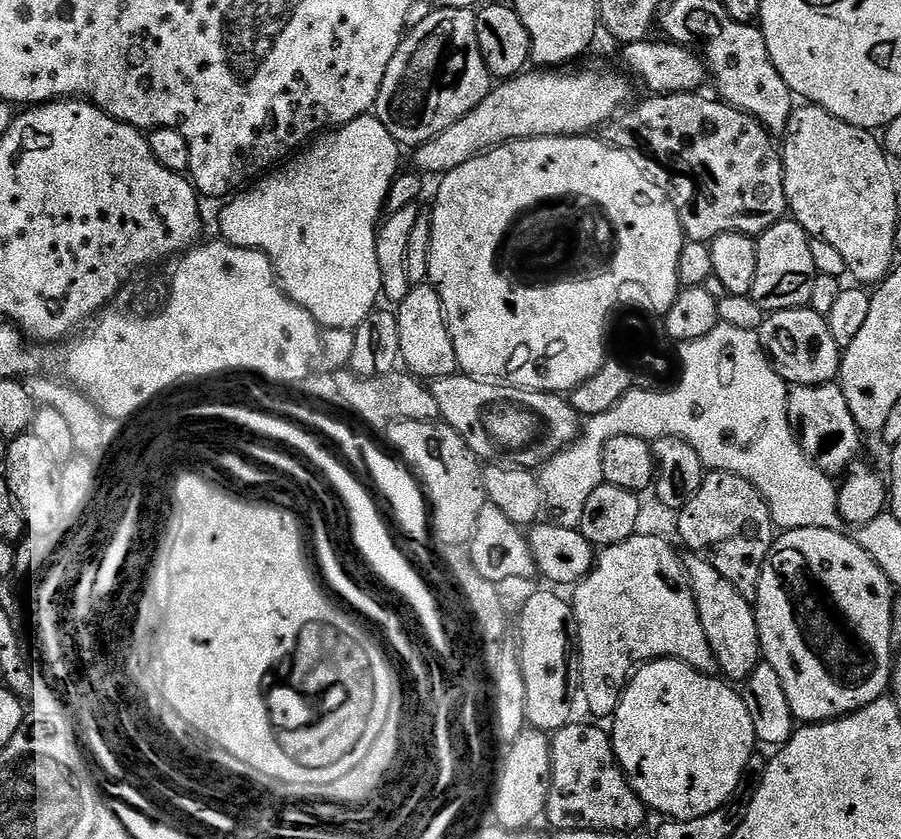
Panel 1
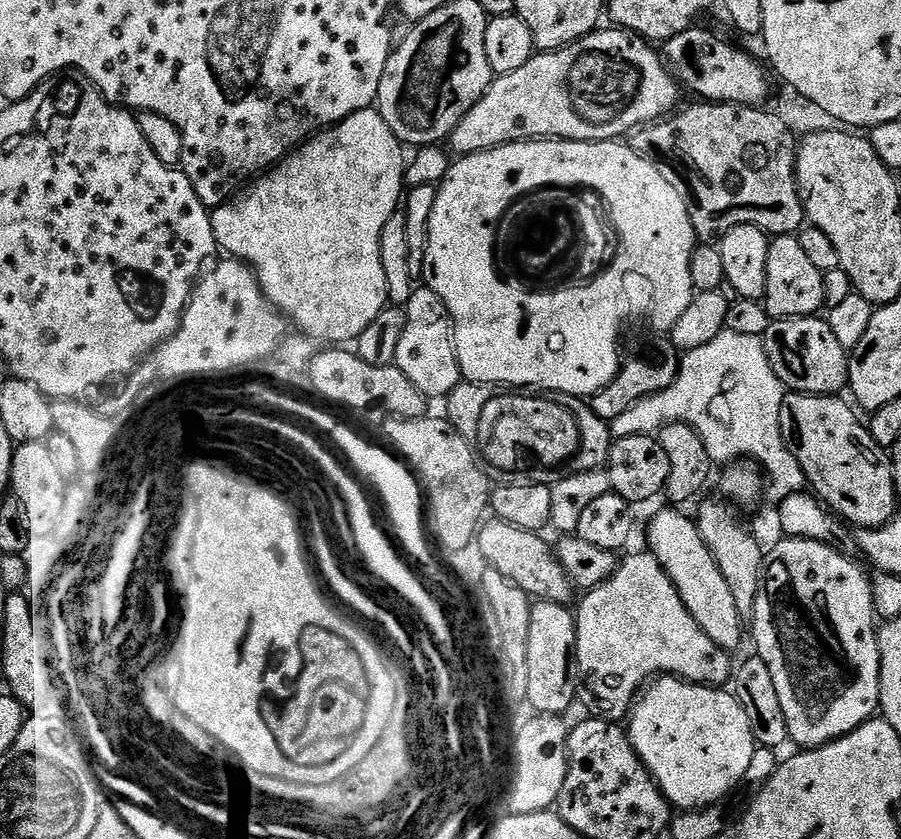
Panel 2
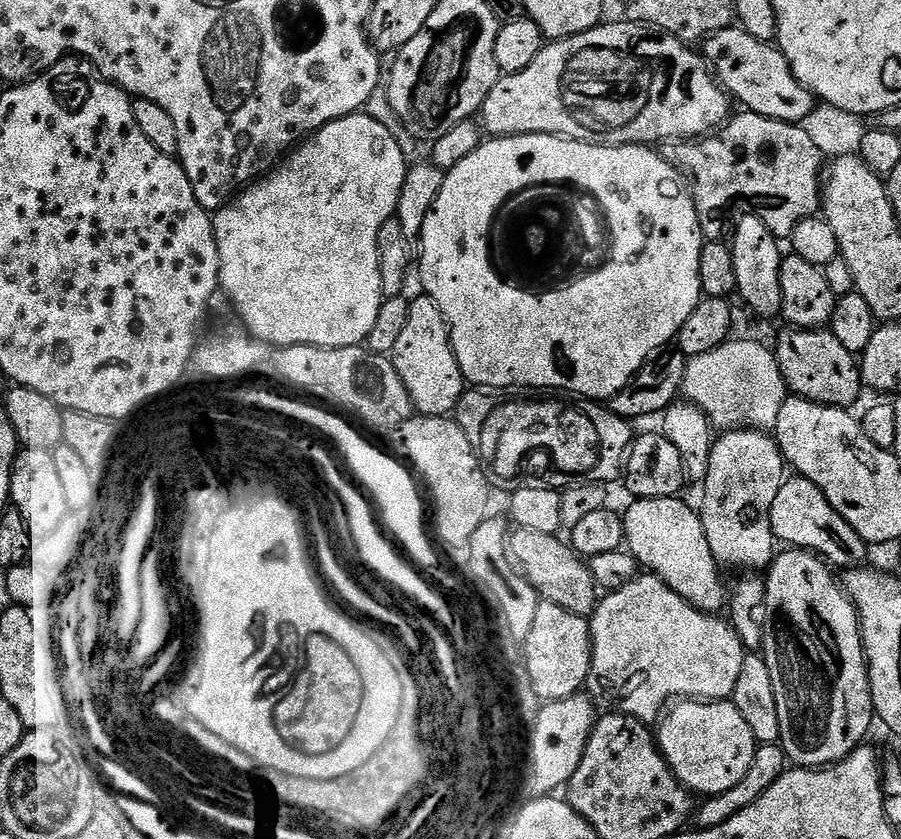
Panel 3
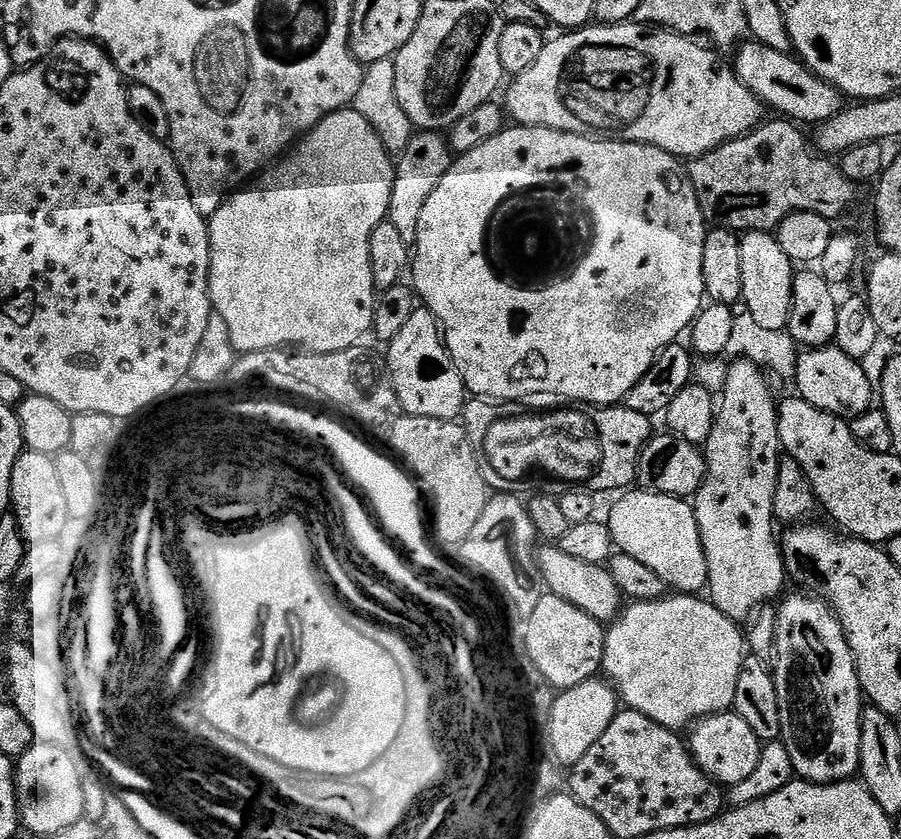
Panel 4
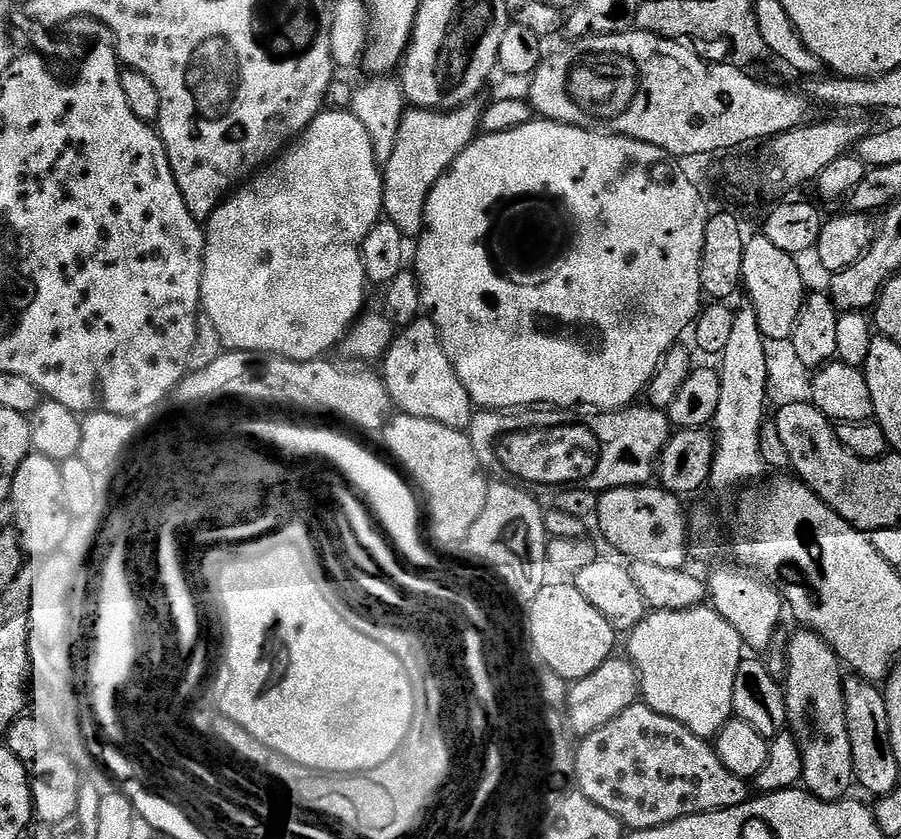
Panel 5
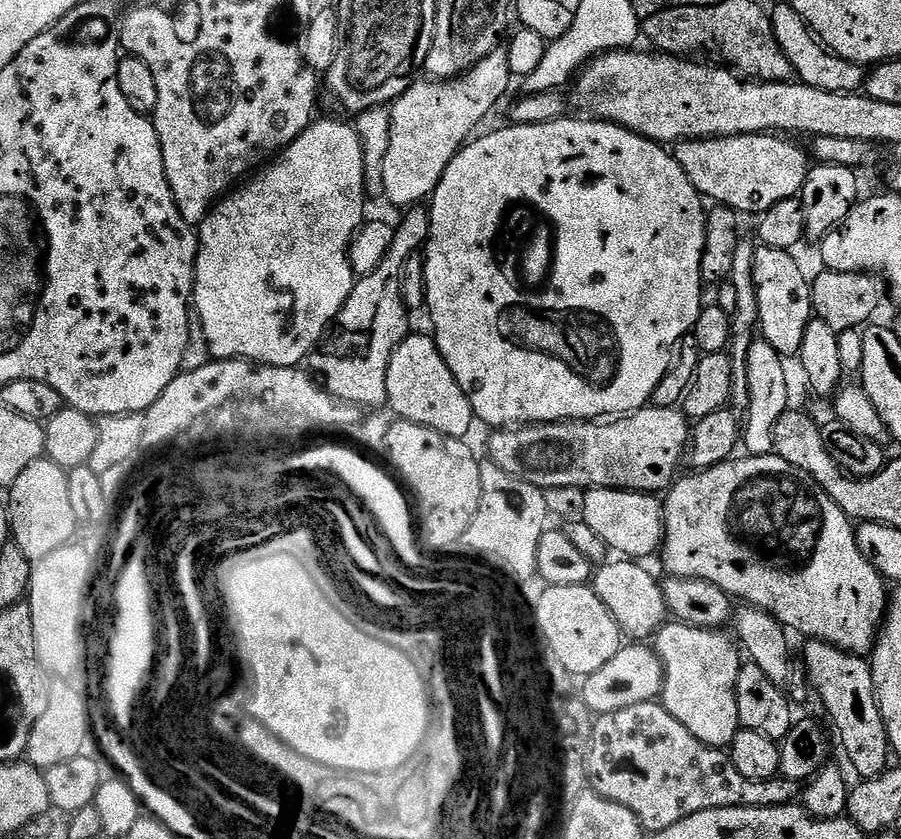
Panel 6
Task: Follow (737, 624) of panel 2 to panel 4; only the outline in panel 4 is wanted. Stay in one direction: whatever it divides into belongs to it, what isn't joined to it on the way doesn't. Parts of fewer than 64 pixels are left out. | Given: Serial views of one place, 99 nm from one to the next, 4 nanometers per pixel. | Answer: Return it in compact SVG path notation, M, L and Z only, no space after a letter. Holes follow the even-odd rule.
M628 490L624 496L606 515L606 523L612 535L613 545L619 551L630 554L630 558L638 558L645 566L650 566L654 574L669 589L680 594L700 594L705 591L708 582L706 554L702 550L702 538L696 521L696 509L687 499L666 494L654 494L643 490Z

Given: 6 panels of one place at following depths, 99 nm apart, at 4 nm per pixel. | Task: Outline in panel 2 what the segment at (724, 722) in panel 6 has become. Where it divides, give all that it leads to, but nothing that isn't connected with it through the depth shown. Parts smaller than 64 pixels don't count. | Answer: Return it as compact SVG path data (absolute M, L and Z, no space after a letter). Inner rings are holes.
M641 550L636 552L633 556L628 556L619 561L616 565L616 573L606 582L599 584L597 588L587 589L583 593L584 601L580 604L580 609L575 609L574 615L576 617L576 655L574 657L574 668L584 679L584 688L582 684L582 700L584 696L584 704L589 708L593 717L610 720L613 722L620 722L627 717L628 713L632 711L633 703L638 693L651 681L653 678L661 676L678 676L682 680L688 680L691 684L707 684L709 686L724 686L729 683L730 677L734 672L734 660L732 660L727 651L719 648L715 642L711 640L698 626L698 622L694 622L694 618L690 614L690 610L686 610L686 606L682 602L682 598L678 594L678 590L674 586L674 582L670 582L670 578L666 574L666 570L662 570L662 566L658 562L658 558L654 558L651 552Z

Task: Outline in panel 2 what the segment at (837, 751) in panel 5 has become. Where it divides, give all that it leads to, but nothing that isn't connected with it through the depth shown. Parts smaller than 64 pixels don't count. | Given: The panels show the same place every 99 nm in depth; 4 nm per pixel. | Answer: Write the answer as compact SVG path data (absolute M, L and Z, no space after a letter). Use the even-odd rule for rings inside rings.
M802 537L780 538L771 549L767 549L764 557L764 569L760 579L760 589L756 599L756 609L750 617L750 640L756 643L755 655L766 662L770 675L774 677L774 687L778 693L778 702L782 706L782 714L786 714L786 730L788 739L797 749L821 748L823 744L834 742L873 719L880 712L880 634L878 617L875 610L874 594L869 573L863 572L856 565L857 561L850 556L844 556L838 550L832 549L822 542L803 540Z

